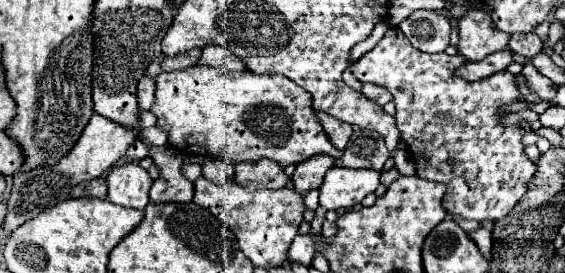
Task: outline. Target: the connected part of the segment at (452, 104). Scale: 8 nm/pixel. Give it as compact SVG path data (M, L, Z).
M388 27L388 33L378 41L378 45L358 59L350 71L358 81L382 85L394 95L396 123L408 147L408 155L416 165L416 175L428 181L446 183L448 187L442 203L444 209L450 215L458 215L462 219L498 221L506 217L526 195L528 183L538 167L524 153L522 137L526 131L522 121L514 125L502 125L502 119L508 115L502 109L522 99L516 77L508 71L500 71L480 81L466 81L456 75L456 69L464 63L466 59L462 55L450 57L446 53L422 53L410 45L398 27Z

